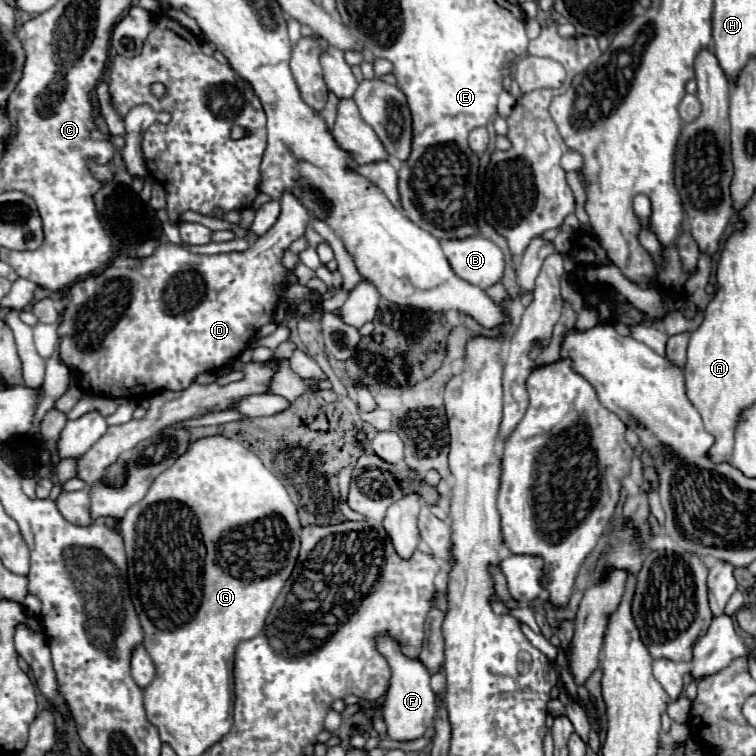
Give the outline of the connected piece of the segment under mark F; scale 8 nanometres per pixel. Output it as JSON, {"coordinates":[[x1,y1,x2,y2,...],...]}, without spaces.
{"coordinates":[[388,635,378,637,378,651,386,657,392,669,390,687,388,687,384,711,382,711,388,725,388,737,400,743,420,739,424,731,434,723,434,713,436,713,436,695,430,689,430,673,418,659,408,659,400,651,400,645]]}

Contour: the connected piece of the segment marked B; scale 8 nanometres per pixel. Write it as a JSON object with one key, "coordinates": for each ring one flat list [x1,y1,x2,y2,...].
{"coordinates":[[466,237,442,241,442,249,464,281,488,289,502,281,504,275,504,253,486,237]]}

